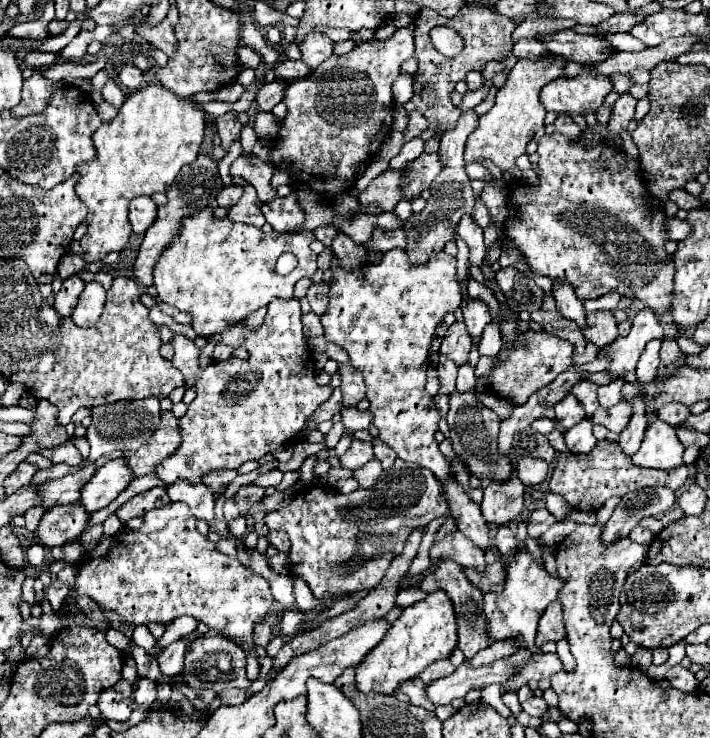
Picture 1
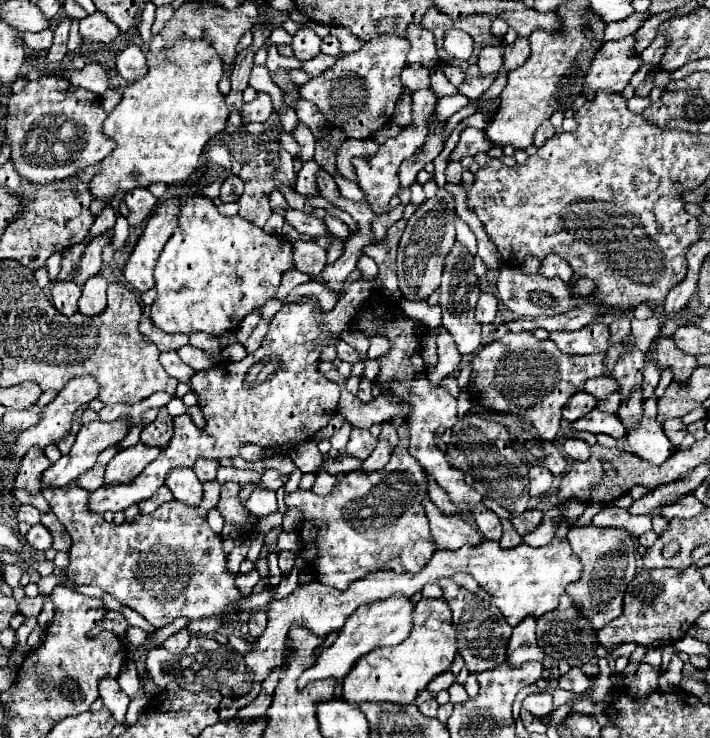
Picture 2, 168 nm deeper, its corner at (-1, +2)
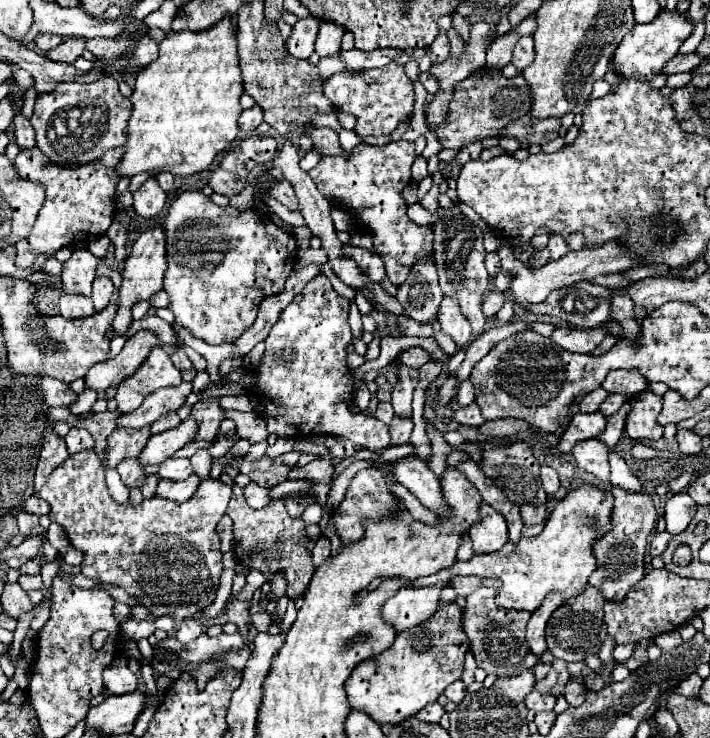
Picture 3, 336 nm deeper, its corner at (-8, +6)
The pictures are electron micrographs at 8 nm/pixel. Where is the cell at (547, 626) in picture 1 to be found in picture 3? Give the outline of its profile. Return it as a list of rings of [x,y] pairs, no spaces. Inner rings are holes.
[[[588,587],[584,593],[576,595],[574,599],[566,601],[564,605],[560,605],[548,625],[546,625],[546,643],[548,643],[548,651],[556,657],[556,659],[564,659],[564,661],[584,661],[590,655],[596,655],[598,649],[602,647],[602,641],[606,641],[606,623],[602,619],[602,607],[604,607],[604,597],[596,587]]]

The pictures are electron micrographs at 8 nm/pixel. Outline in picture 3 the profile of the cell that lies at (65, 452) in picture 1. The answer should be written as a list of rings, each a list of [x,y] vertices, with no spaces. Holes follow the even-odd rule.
[[[72,429],[72,431],[64,437],[64,441],[66,441],[66,445],[68,445],[68,453],[70,453],[70,455],[94,447],[94,437],[92,437],[88,431],[84,431],[84,429]]]

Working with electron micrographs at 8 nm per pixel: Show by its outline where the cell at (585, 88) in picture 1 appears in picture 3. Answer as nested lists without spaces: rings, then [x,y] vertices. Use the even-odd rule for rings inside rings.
[[[676,11],[660,13],[652,23],[634,25],[634,29],[630,29],[630,33],[626,33],[626,37],[620,41],[620,45],[618,45],[616,53],[614,53],[614,59],[612,59],[614,71],[618,75],[622,75],[624,79],[650,81],[654,77],[654,73],[658,75],[662,65],[666,61],[670,61],[678,53],[678,47],[692,33],[692,29],[694,27],[688,23],[686,15],[680,15]]]

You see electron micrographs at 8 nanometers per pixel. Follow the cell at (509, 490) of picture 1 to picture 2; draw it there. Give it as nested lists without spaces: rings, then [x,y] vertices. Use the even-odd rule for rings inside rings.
[[[479,503],[471,509],[471,515],[473,515],[473,521],[477,523],[477,527],[485,539],[489,539],[489,541],[501,539],[501,523],[493,511],[489,511],[483,503]]]

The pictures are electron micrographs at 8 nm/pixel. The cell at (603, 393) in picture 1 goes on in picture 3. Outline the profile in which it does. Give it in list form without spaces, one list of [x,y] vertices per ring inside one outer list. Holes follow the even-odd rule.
[[[608,395],[608,399],[600,405],[600,411],[602,411],[606,417],[610,417],[610,415],[614,415],[614,413],[620,409],[620,405],[624,403],[624,399],[626,399],[626,397],[622,397],[622,395]]]

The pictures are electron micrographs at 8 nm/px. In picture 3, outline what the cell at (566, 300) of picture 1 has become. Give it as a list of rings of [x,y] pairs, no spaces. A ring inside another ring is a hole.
[[[550,235],[548,251],[550,251],[550,259],[548,259],[548,261],[554,261],[554,259],[564,257],[564,255],[570,251],[570,247],[566,245],[566,241],[564,241],[562,237],[558,237],[558,235]]]

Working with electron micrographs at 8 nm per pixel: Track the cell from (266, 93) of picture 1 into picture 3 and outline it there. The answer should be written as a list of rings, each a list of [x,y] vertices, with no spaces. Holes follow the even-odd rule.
[[[258,105],[246,109],[238,119],[240,129],[256,129],[260,123],[262,123],[262,109],[258,109]]]

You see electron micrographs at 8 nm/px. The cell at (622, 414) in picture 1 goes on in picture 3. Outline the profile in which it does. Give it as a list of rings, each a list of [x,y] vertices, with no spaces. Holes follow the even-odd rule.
[[[600,411],[576,413],[558,443],[560,453],[568,453],[574,447],[574,443],[578,443],[578,441],[600,437],[604,427],[606,427],[606,417],[602,417]]]

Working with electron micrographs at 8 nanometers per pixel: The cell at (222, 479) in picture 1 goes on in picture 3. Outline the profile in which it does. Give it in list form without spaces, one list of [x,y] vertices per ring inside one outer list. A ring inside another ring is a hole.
[[[200,449],[190,461],[192,461],[192,467],[194,467],[194,473],[196,475],[200,475],[202,479],[208,479],[210,477],[210,469],[212,469],[214,457],[206,449]]]

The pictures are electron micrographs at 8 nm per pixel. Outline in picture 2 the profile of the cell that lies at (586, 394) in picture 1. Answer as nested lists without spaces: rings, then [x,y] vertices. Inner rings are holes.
[[[603,375],[603,377],[593,377],[587,381],[585,385],[585,393],[591,393],[593,397],[601,399],[601,397],[607,397],[611,393],[617,393],[619,391],[619,383],[615,381],[615,377],[611,375]]]

